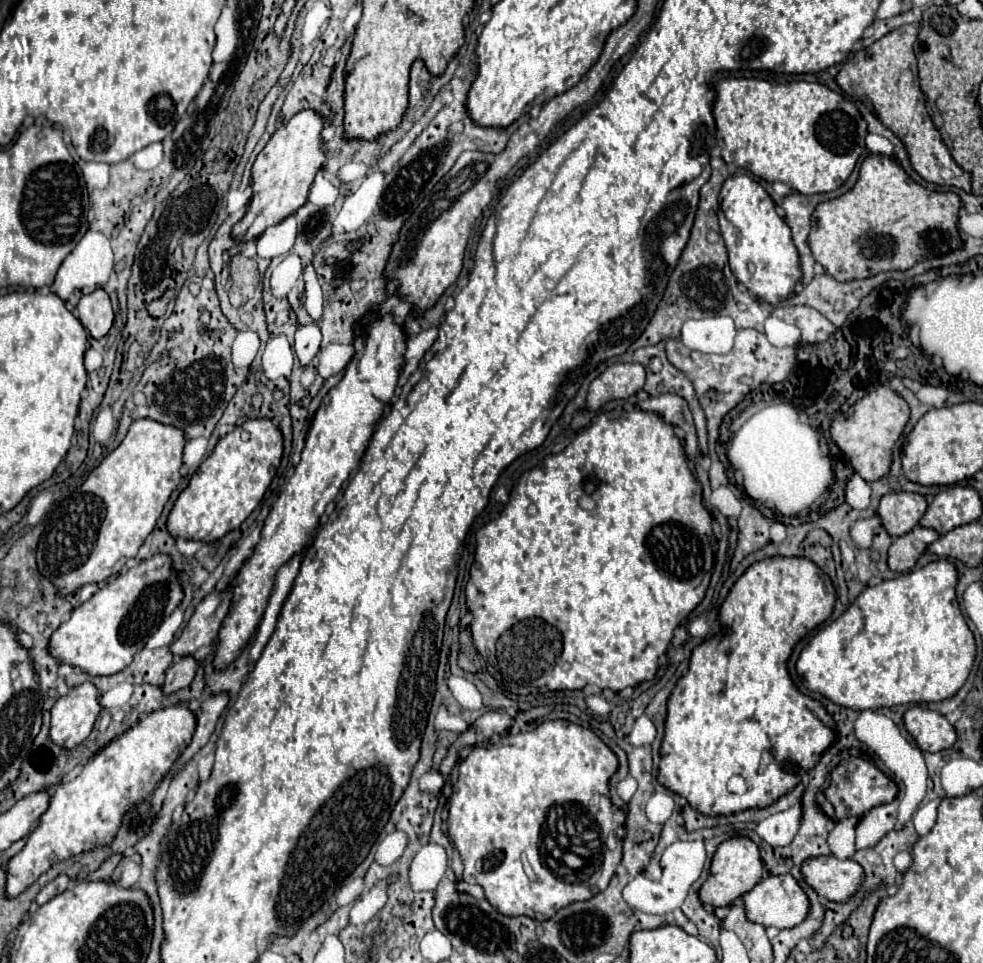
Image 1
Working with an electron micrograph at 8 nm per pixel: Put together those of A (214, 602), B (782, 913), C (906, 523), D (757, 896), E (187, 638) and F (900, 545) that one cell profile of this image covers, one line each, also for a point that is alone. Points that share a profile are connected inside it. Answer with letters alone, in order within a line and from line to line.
A E
B D
C
F

